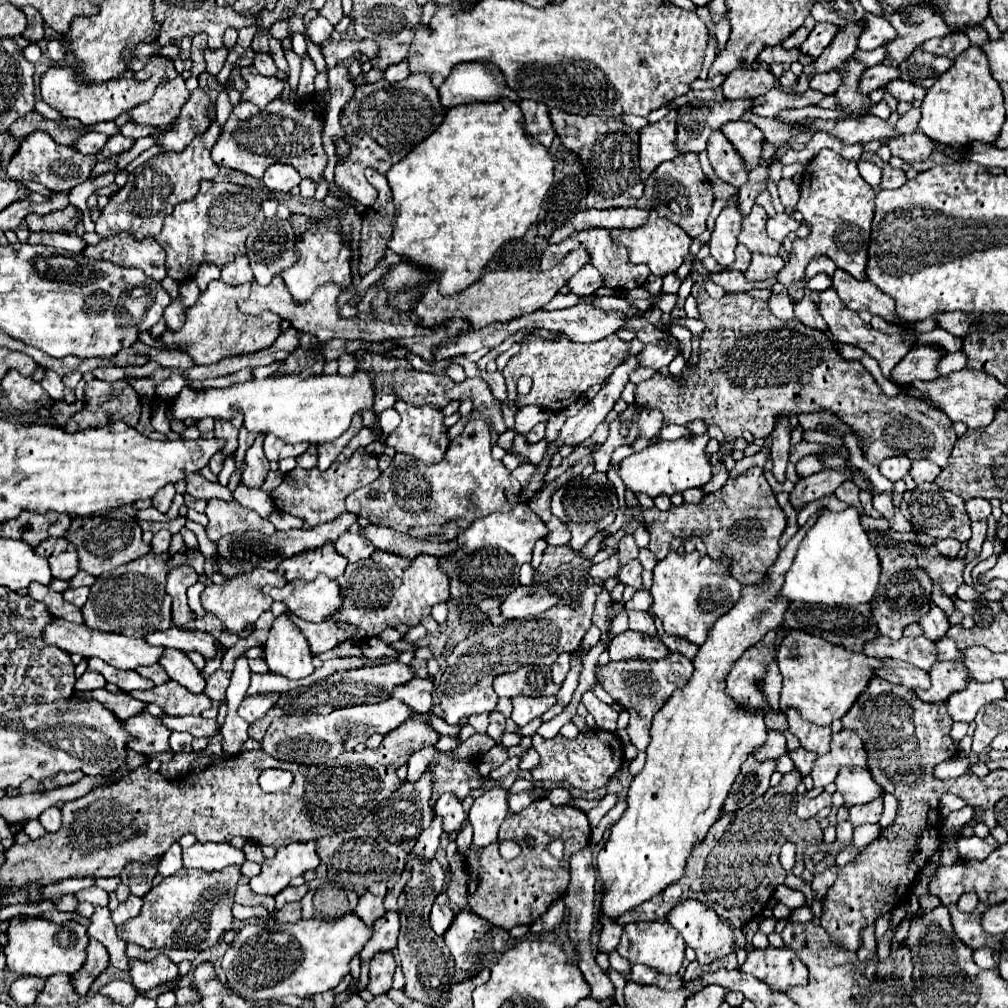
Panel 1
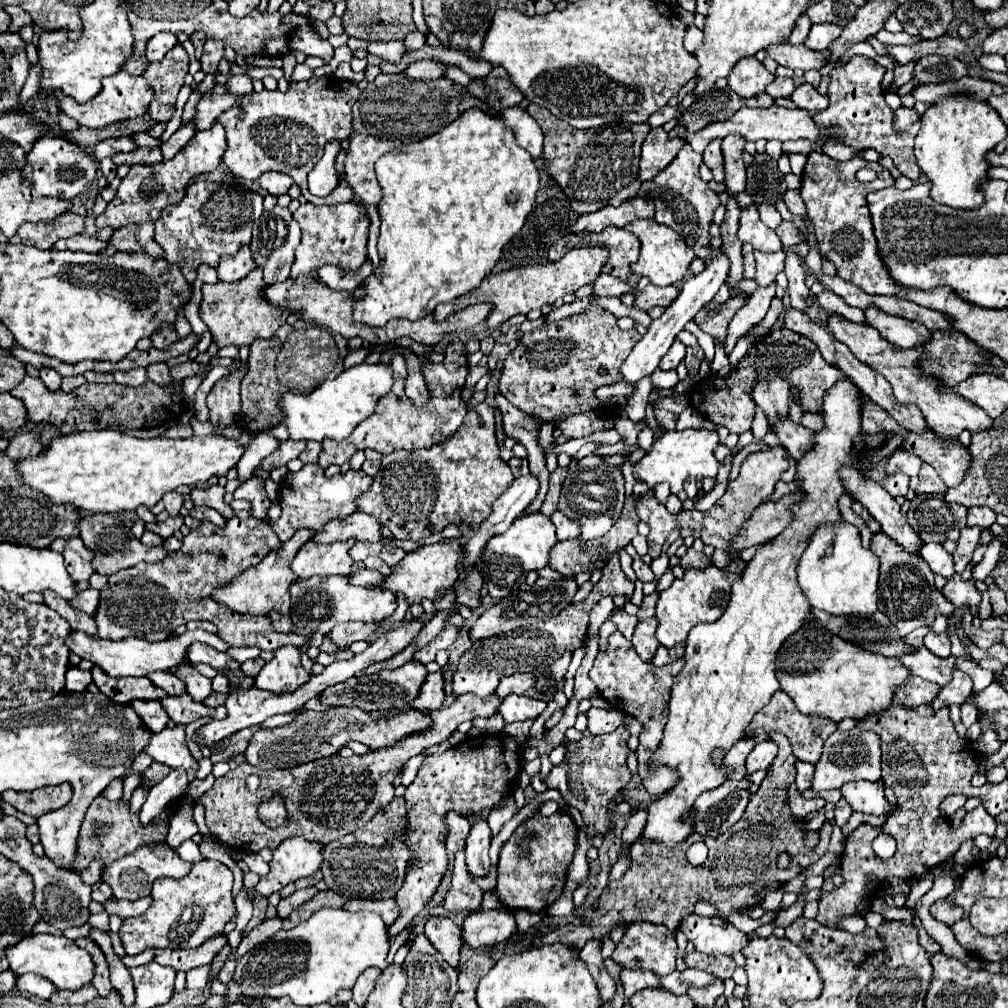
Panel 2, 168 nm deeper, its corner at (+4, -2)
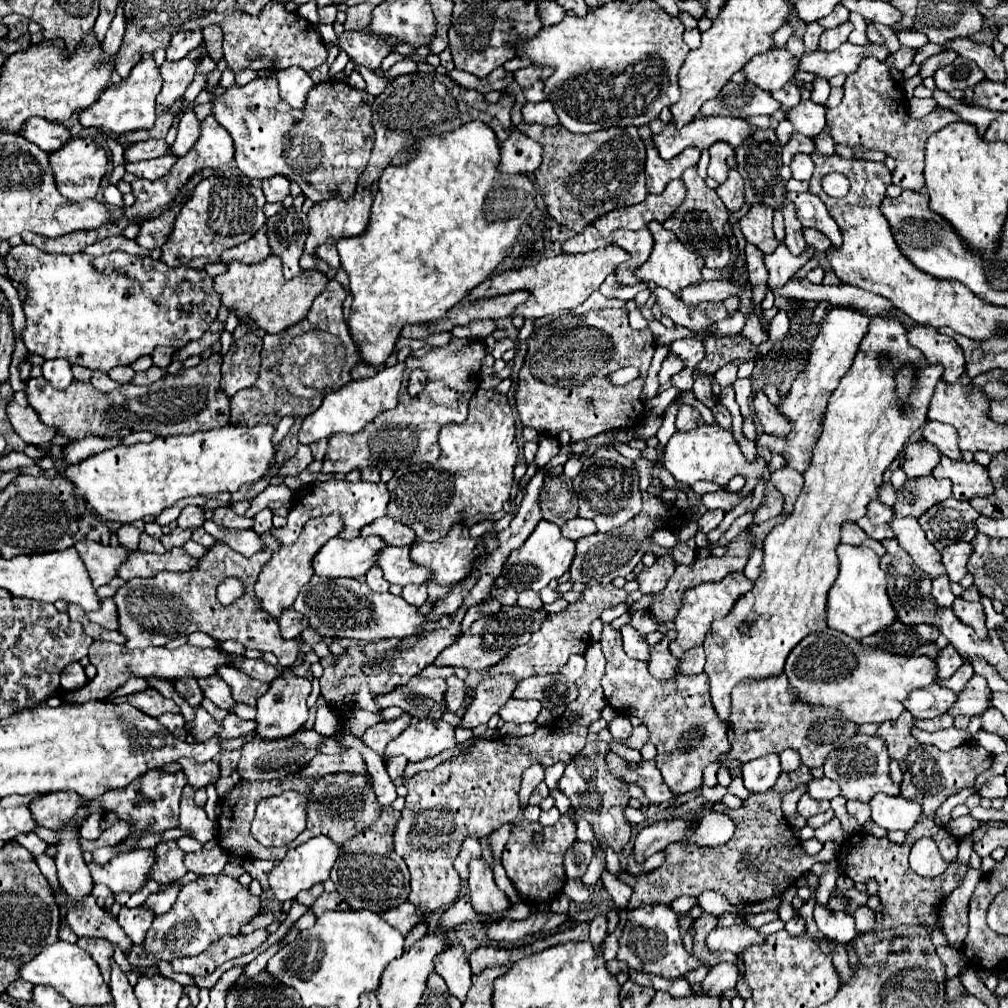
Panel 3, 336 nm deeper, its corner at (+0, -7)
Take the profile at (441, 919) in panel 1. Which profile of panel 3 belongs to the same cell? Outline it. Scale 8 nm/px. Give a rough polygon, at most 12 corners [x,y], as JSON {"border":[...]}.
{"border":[[450,945],[436,957],[448,993],[464,1003],[472,983],[466,953]]}

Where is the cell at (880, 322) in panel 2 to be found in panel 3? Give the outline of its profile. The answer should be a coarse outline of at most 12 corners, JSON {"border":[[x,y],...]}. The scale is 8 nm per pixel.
{"border":[[910,329],[910,343],[944,365],[942,379],[956,383],[966,359],[952,337],[936,329]]}

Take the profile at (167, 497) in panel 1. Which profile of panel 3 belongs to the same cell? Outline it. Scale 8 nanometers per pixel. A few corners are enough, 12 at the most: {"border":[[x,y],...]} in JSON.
{"border":[[186,507],[178,517],[182,529],[204,525],[200,507]]}

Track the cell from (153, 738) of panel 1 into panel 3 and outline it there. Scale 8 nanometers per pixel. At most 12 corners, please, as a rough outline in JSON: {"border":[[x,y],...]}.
{"border":[[180,759],[188,783],[198,791],[220,779],[216,761]]}

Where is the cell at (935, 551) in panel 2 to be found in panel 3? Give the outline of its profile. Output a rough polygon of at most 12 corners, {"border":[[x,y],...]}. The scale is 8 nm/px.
{"border":[[942,575],[932,583],[932,597],[938,607],[950,607],[954,593]]}

